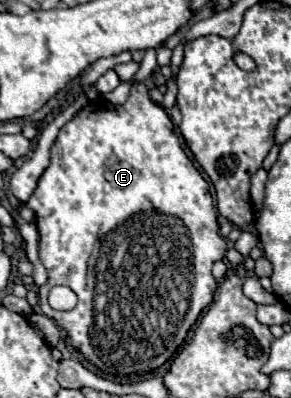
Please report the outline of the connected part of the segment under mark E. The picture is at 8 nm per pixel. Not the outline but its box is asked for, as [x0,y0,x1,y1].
[26,82,228,376]

